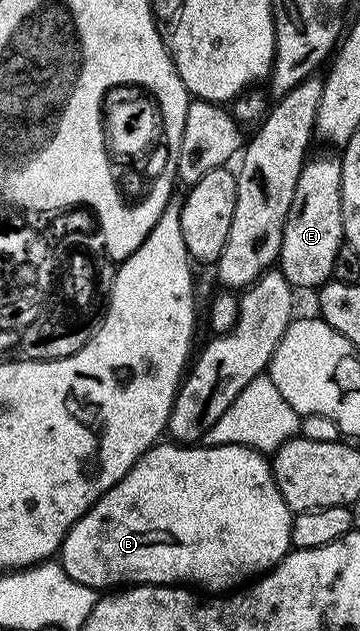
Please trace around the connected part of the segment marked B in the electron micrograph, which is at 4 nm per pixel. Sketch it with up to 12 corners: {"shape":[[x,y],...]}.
{"shape":[[160,442],[65,574],[223,594],[292,551],[268,457]]}

